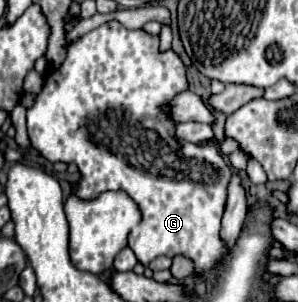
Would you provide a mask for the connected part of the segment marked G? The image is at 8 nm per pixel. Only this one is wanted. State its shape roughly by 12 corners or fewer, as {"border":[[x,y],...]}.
{"border":[[108,21],[70,43],[28,139],[128,193],[142,265],[224,251],[232,167],[176,137],[186,67]]}

